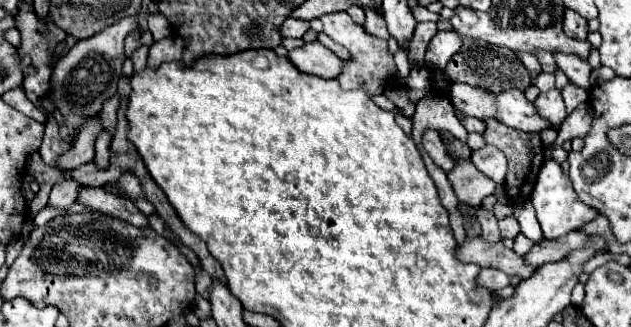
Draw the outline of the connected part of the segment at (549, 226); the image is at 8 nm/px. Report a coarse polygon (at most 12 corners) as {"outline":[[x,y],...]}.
{"outline":[[553,159],[531,193],[545,239],[599,215],[577,199]]}

